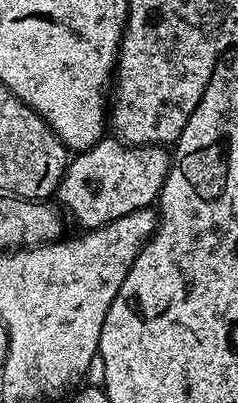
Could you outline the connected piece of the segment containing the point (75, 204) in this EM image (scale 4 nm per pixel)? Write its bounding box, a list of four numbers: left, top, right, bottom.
[56,138,172,230]

